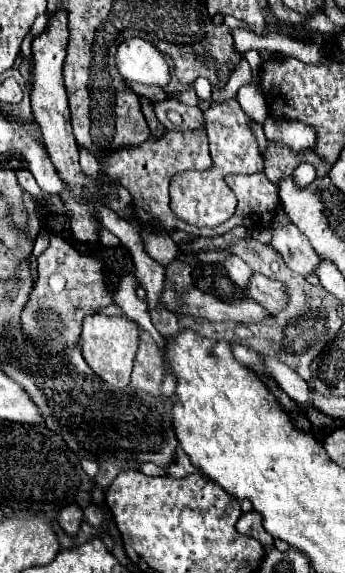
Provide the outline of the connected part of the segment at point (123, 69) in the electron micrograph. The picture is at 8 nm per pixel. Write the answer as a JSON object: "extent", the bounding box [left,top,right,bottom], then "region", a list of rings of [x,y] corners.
{"extent":[116,38,170,88],"region":[[[128,38],[116,52],[118,70],[128,82],[166,88],[170,82],[170,66],[166,56],[148,40]]]}

